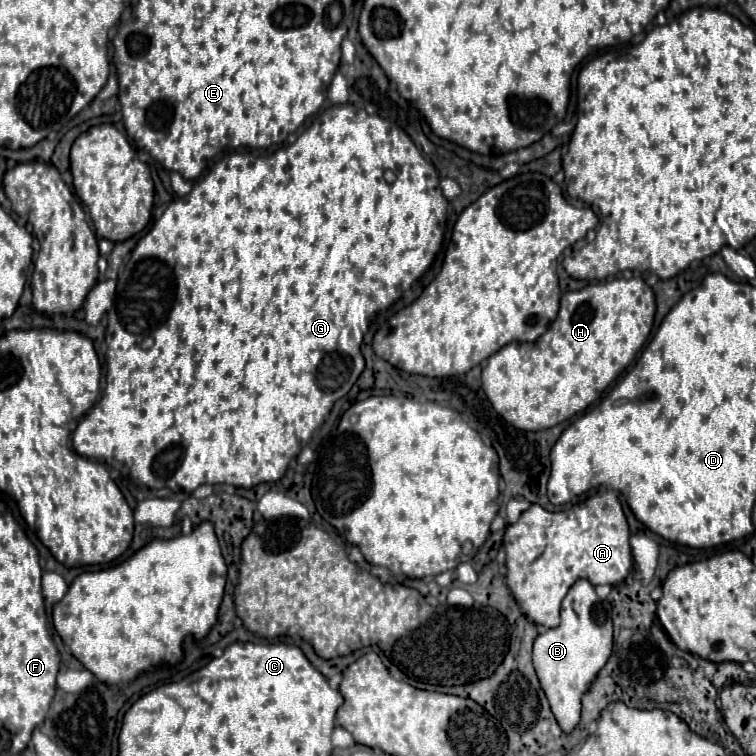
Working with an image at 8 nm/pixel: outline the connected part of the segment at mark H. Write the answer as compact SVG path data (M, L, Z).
M616 278L606 284L588 284L582 290L566 292L560 300L558 318L536 342L512 342L492 354L482 370L482 388L492 408L518 430L546 430L594 404L608 386L634 362L645 346L654 322L654 292L642 278Z

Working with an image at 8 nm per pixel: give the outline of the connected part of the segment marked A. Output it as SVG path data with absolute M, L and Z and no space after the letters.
M600 490L598 494L586 498L584 502L572 506L564 512L548 512L538 504L532 504L516 524L510 524L504 534L504 550L508 552L508 572L506 582L510 580L510 592L520 604L522 612L536 624L546 628L556 628L560 624L560 604L572 584L580 578L588 580L594 586L608 584L618 586L632 572L632 550L630 550L630 530L622 504L612 490Z

